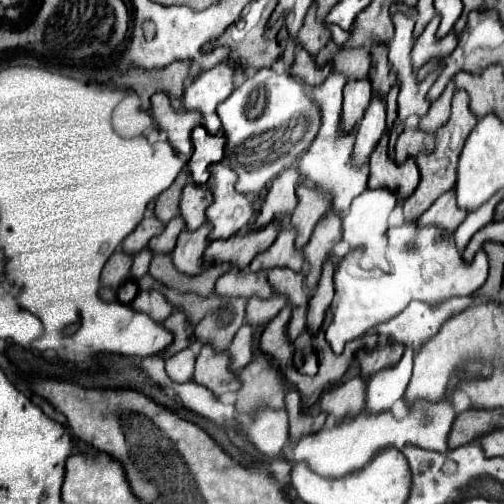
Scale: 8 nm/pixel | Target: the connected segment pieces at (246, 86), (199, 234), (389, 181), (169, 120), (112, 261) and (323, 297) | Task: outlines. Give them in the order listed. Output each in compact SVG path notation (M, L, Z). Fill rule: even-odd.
M258 69L252 77L248 77L242 85L234 89L234 93L218 105L218 115L222 119L222 129L228 139L226 143L226 157L230 161L230 167L238 173L238 191L240 193L254 193L266 189L266 185L278 177L278 173L286 167L290 167L304 151L310 141L314 141L320 125L320 113L318 105L310 101L308 87L300 77L282 73L278 75L274 69Z
M204 223L196 231L184 229L180 233L176 249L172 251L172 257L174 257L174 265L182 273L194 275L194 273L202 273L204 269L208 269L210 263L204 261L204 249L208 247L208 235L210 235L208 223Z
M384 135L372 157L370 157L370 187L390 187L396 189L402 197L408 197L418 185L418 167L416 161L410 157L404 163L396 163L388 155L388 135Z
M168 93L152 95L152 113L158 117L158 127L162 131L168 131L170 145L182 157L192 155L190 133L194 127L198 127L202 123L202 117L198 117L198 113L186 113L186 109L182 109L182 113L176 111L170 105Z
M118 249L118 251L108 259L108 263L104 265L102 285L116 287L116 285L120 285L122 281L126 281L126 279L130 277L130 265L132 265L130 253L124 253L122 249Z
M328 261L324 265L324 273L322 273L322 279L318 283L318 289L314 293L314 297L310 299L310 309L308 309L308 327L312 331L318 331L320 329L320 321L324 317L324 311L330 307L332 303L332 297L330 297L330 285L332 285L332 275L334 275L334 265L332 261Z

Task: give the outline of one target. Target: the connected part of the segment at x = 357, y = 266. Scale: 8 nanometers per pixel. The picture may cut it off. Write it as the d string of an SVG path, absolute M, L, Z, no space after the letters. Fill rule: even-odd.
M418 221L392 227L386 261L386 265L366 265L360 249L352 249L340 261L334 275L340 301L332 309L334 319L326 329L326 339L334 353L342 353L348 341L358 339L378 323L398 315L414 299L436 305L448 297L472 295L488 277L488 257L482 249L468 263L462 259L462 251L456 247L452 233L442 233L442 229L434 229L434 225L418 229Z

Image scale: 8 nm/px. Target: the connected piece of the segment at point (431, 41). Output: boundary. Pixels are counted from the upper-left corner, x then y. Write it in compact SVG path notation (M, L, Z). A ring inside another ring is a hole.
M436 15L428 25L426 29L422 31L422 35L416 39L416 45L412 49L412 63L414 63L414 69L418 69L422 63L426 63L428 59L432 57L444 57L446 53L452 53L456 43L458 43L458 35L454 31L450 31L446 37L438 39L436 37L436 31L438 31L438 25L440 25L440 17Z

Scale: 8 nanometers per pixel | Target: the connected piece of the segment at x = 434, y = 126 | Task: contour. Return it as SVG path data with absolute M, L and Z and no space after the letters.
M450 81L444 89L444 93L430 105L430 111L422 117L420 121L420 129L426 133L436 133L450 117L450 103L452 103L452 95L456 91L454 81Z

